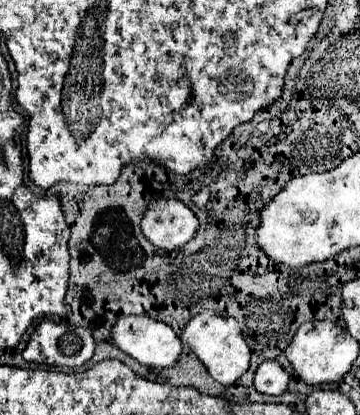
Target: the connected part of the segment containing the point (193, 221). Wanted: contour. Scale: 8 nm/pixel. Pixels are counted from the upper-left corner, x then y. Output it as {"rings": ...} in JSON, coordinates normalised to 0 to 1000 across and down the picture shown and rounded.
{"rings":[[[444,480],[411,494],[394,561],[444,600],[478,605],[517,590],[550,557],[544,518],[494,480]]]}

